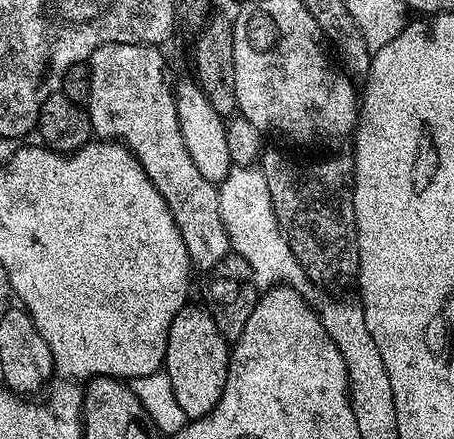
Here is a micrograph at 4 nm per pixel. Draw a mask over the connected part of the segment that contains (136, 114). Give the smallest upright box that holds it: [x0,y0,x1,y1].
[87,42,231,272]

